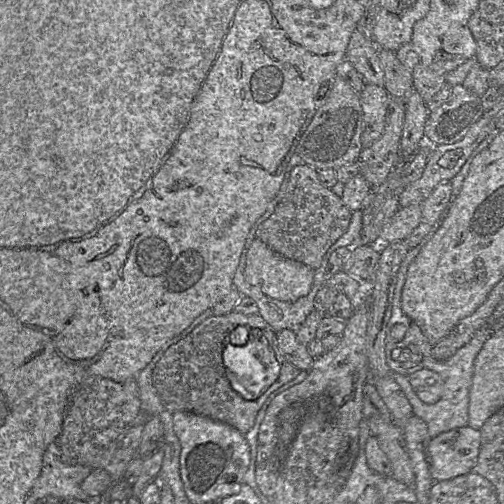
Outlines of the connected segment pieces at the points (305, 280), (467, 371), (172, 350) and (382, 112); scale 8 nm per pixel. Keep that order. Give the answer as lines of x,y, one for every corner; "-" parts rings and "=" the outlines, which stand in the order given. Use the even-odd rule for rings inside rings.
254,238
246,252
244,279
265,295
284,302
295,302
311,290
314,270
302,262
285,258
=
410,322
408,331
406,332
402,340
394,339
392,335
390,335
391,329
392,327
386,327
385,354
387,364
388,359
392,359
390,351
393,351
394,349
402,350
409,344
412,344
418,349
418,355
420,355
421,360
419,362
412,362
411,360
407,360
401,363
401,366
403,368
417,366
417,370
427,368
438,373
443,381
443,392
440,399
435,403
426,404
422,402
413,391
407,376
390,372
390,376
400,386
405,397
410,403
413,410
413,415
420,418
427,425
430,437
433,438
443,432
448,432
459,427
467,426
469,390
472,384
474,361
486,339
491,333
494,332
492,331
492,328
489,328
487,325
482,327
475,333
473,338
467,344
459,348
451,357
446,360
436,360
432,357
431,351
433,345
427,340
427,338
424,336
424,334
416,324
=
231,311
228,314
210,316
205,319
187,336
170,346
153,369
153,385
164,408
171,413
176,411
191,412
223,422
245,435
254,426
259,410
271,393
294,379
300,372
297,367
286,360
279,349
276,334
259,314
244,315
-
262,328
267,331
270,341
269,347
275,353
280,365
280,373
276,381
258,398
246,400
232,389
225,375
222,353
224,347
230,342
244,345
250,337
249,330
263,337
262,334
258,333
=
365,84
359,96
363,111
361,141
363,147
369,147
380,138
384,130
389,95
384,86

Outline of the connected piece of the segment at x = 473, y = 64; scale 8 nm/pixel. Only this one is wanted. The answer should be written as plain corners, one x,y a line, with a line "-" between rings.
473,58
448,72
445,80
451,86
462,84
468,91
482,97
489,87
489,70

